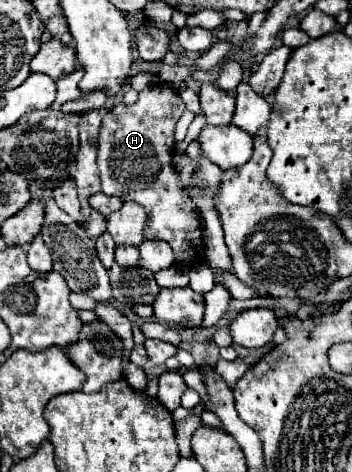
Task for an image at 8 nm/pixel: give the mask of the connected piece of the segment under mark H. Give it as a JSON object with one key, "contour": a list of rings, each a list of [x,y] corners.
{"contour":[[[166,83],[144,89],[134,105],[126,107],[126,103],[118,103],[112,107],[100,127],[98,169],[106,195],[132,199],[146,209],[148,223],[144,227],[144,239],[166,241],[176,255],[176,263],[194,263],[204,251],[202,227],[198,211],[194,211],[190,195],[182,191],[182,181],[172,163],[174,127],[184,111],[182,97]]]}

